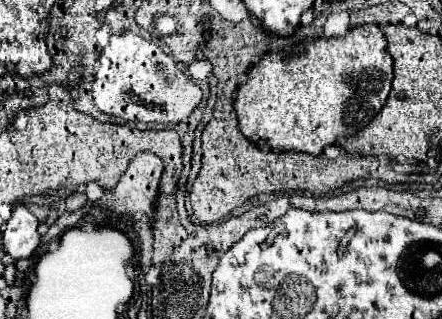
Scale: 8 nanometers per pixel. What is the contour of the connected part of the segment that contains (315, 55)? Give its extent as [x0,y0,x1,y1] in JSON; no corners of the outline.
[234,24,392,154]

